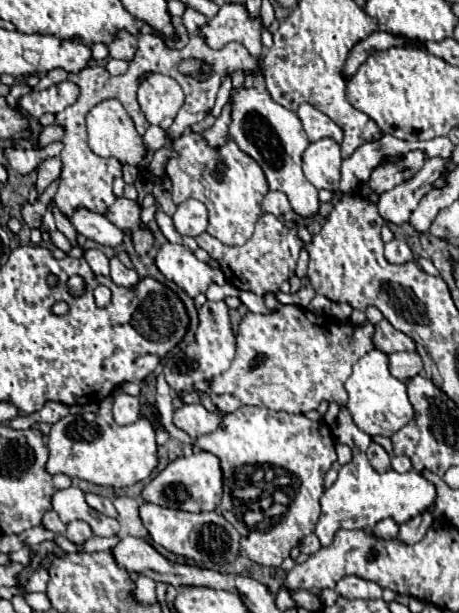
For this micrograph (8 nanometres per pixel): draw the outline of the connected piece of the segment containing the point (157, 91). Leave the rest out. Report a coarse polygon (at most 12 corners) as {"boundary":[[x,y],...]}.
{"boundary":[[157,73],[137,91],[151,125],[169,131],[185,101],[175,79]]}

